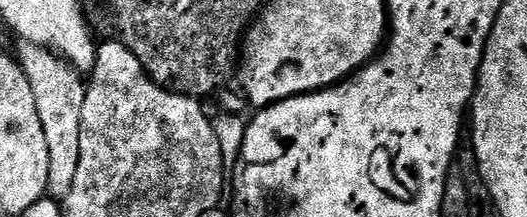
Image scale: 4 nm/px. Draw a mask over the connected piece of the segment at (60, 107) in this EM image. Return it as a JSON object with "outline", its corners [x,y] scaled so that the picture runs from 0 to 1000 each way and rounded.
{"outline":[[[46,184],[34,203],[32,281],[55,369],[55,406],[63,406],[63,461],[70,461],[70,535],[78,535],[78,590],[85,590],[85,650],[93,677],[89,894],[118,922],[127,908],[131,866],[139,866],[146,737],[154,737],[154,498],[161,479],[165,406],[159,364],[150,364],[156,355],[101,235]]]}

